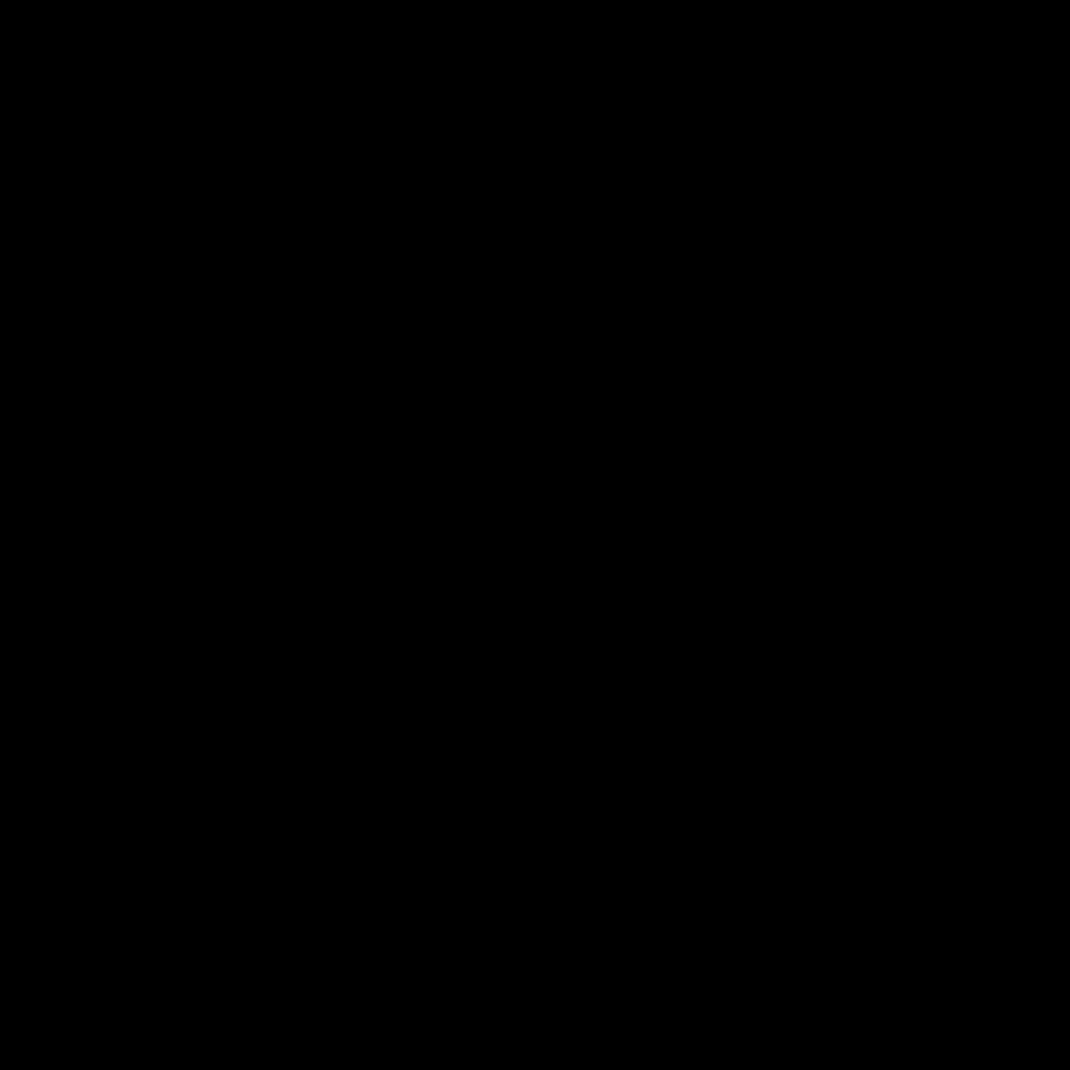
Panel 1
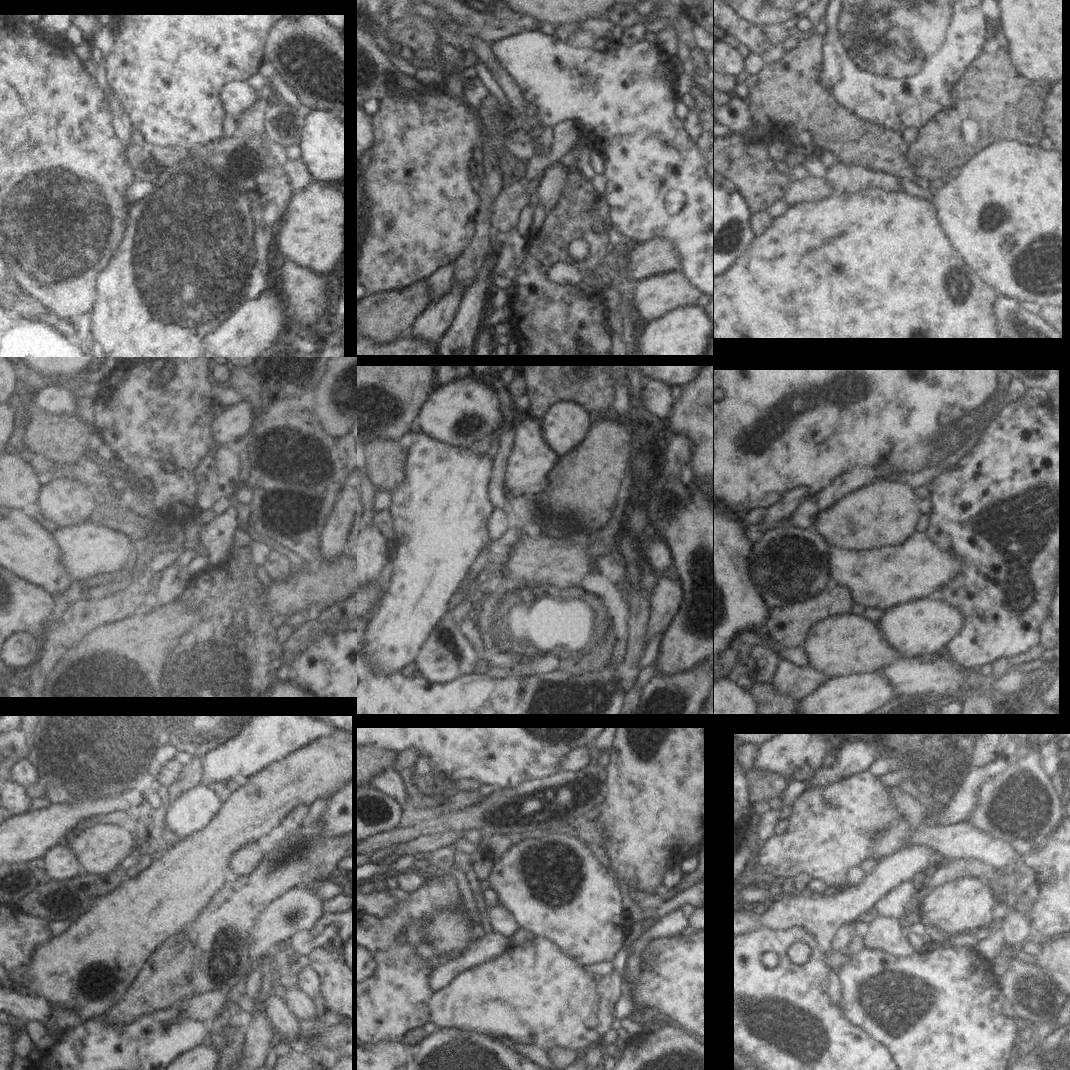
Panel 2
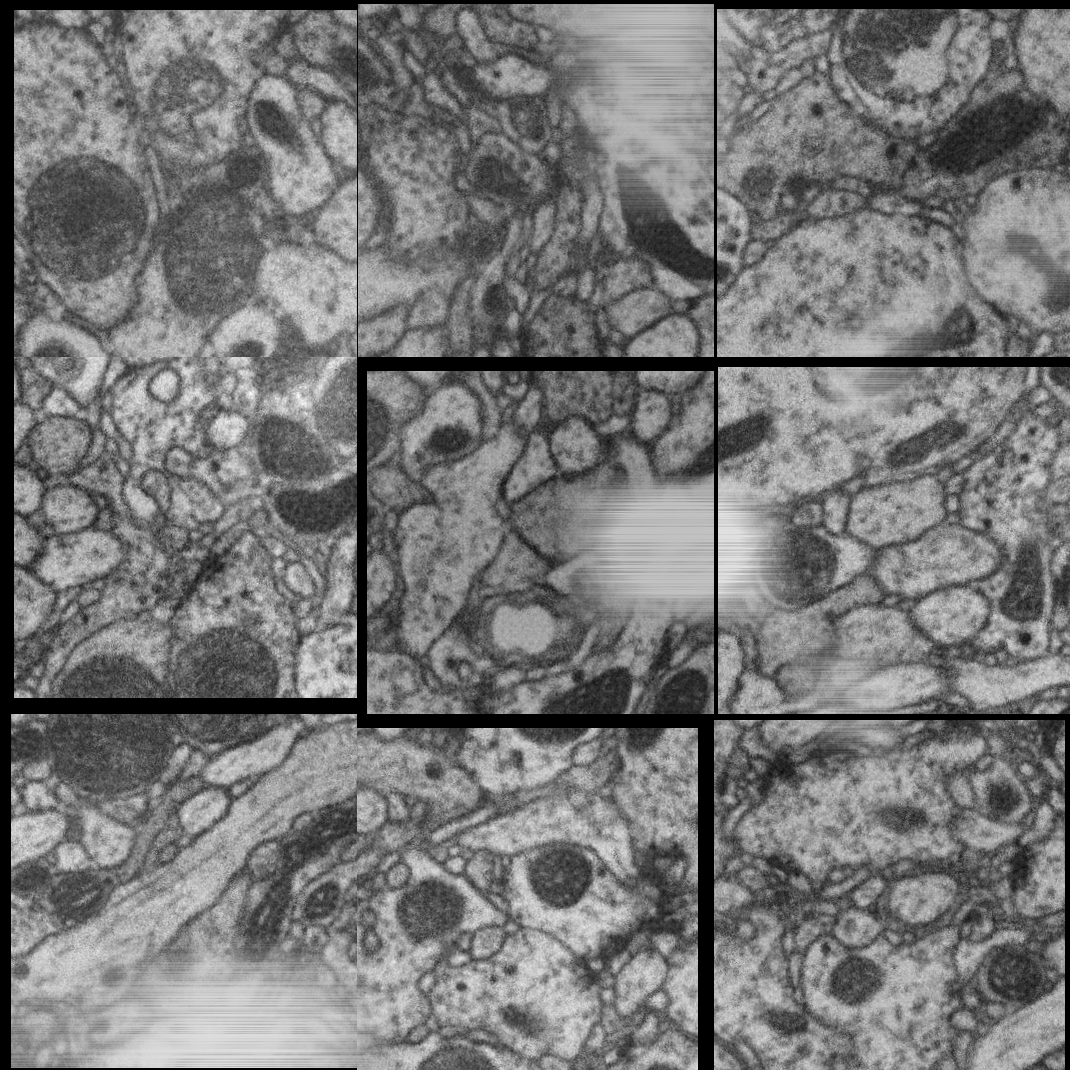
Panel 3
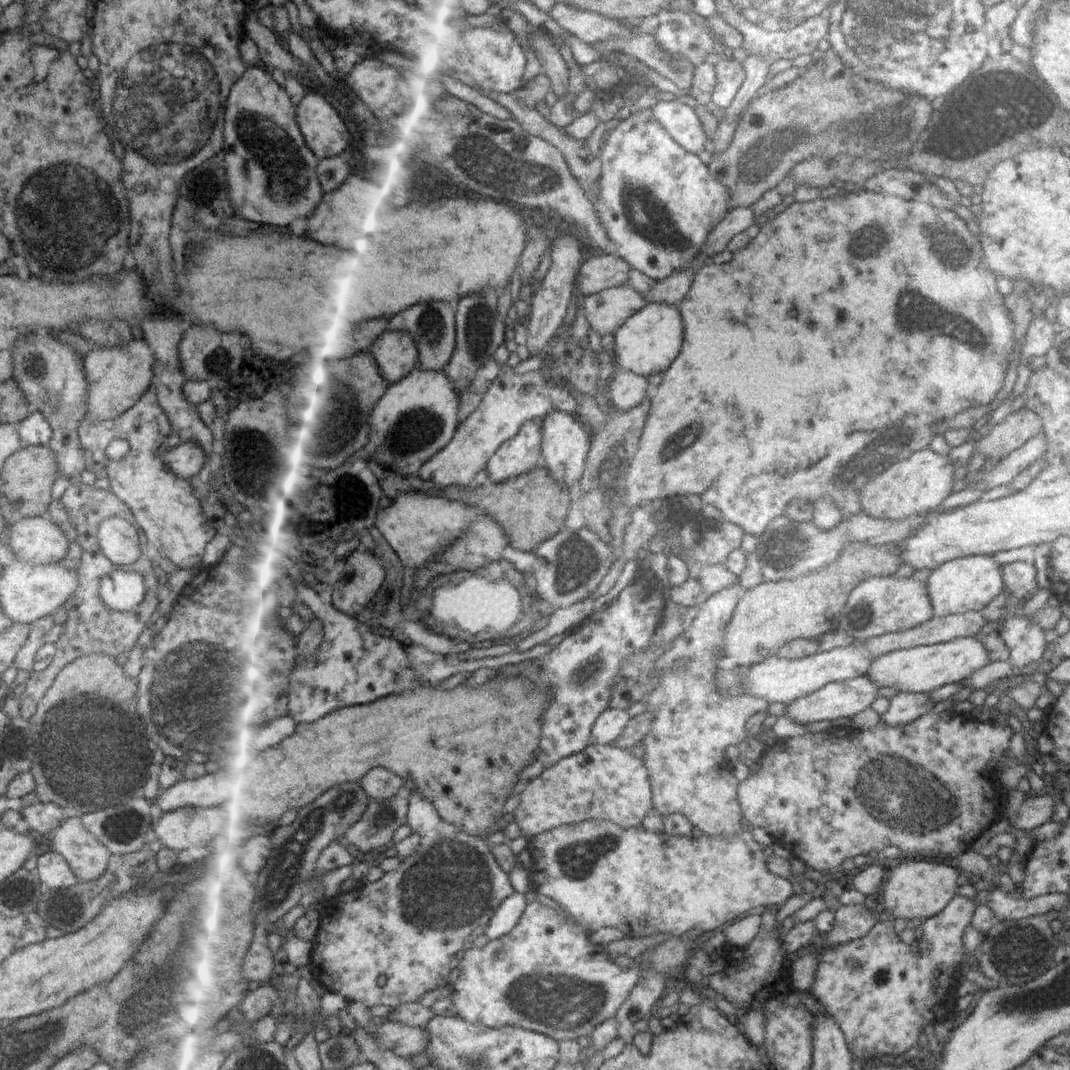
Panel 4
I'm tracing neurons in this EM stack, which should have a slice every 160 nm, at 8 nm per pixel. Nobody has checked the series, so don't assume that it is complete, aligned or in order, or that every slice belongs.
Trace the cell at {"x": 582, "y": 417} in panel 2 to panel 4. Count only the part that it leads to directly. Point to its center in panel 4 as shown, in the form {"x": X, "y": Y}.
{"x": 566, "y": 444}

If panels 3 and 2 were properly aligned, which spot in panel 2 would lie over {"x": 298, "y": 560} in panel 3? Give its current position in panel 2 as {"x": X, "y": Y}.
{"x": 285, "y": 559}

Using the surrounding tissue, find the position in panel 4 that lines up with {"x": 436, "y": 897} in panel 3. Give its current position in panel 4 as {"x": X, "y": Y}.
{"x": 454, "y": 874}

